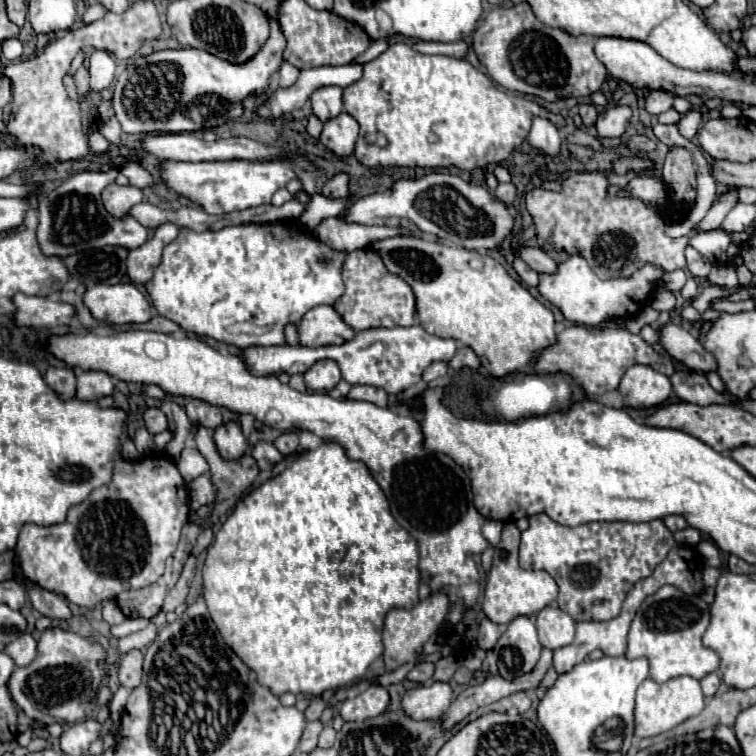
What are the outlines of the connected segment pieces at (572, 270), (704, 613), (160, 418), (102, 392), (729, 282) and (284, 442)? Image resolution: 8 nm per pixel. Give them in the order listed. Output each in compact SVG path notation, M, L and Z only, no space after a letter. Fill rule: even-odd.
M572 254L568 256L566 262L558 264L558 270L554 274L540 274L538 290L548 302L552 302L554 306L562 310L566 320L574 324L584 324L584 326L598 326L612 318L626 318L634 314L636 310L644 308L646 298L650 302L652 290L656 288L656 284L660 282L664 274L666 272L662 268L654 264L644 264L640 270L636 270L628 278L600 280L580 254Z
M662 586L656 594L648 596L638 608L626 644L626 658L648 658L650 678L654 682L668 682L676 676L692 676L696 680L718 670L720 658L702 646L702 634L708 628L710 610L700 596L688 596L674 586Z
M146 408L142 418L144 418L144 424L150 434L158 434L168 428L168 420L160 408Z
M82 372L78 376L78 388L76 388L76 398L78 400L98 400L102 396L112 396L114 394L114 384L110 374L106 372Z
M730 266L728 268L712 268L708 282L716 284L716 286L724 286L724 288L736 288L738 286L736 272Z
M284 432L284 434L280 434L272 444L274 444L284 456L288 456L288 454L292 454L292 452L296 450L296 446L298 446L298 434L296 434L296 432Z

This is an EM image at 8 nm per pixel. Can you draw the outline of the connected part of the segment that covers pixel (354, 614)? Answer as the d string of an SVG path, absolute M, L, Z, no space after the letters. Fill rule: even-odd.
M324 442L320 444L320 448L306 452L302 458L296 458L292 466L288 466L282 474L266 480L262 486L254 488L246 498L242 498L236 504L234 512L228 516L228 520L222 524L218 534L214 536L214 542L208 548L202 566L202 598L208 606L214 624L218 626L220 636L240 656L240 660L250 670L256 672L258 684L264 684L276 696L282 696L286 692L318 696L324 690L338 690L362 678L368 666L384 650L380 636L382 636L382 624L386 612L392 608L410 610L418 602L418 586L420 586L420 572L418 572L416 540L394 522L388 510L388 502L376 480L370 476L368 468L362 462L350 460L344 454L344 448L340 448L340 444L336 442Z

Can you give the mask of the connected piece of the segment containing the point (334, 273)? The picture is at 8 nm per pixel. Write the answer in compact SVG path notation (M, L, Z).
M296 220L280 224L240 224L220 232L200 234L180 228L180 236L164 246L162 262L144 288L156 312L190 334L210 336L236 348L280 346L284 344L284 326L288 322L296 324L314 306L334 304L344 292L340 268L346 254L330 250L324 242L316 240L316 236L310 236L310 232L302 234L300 230Z

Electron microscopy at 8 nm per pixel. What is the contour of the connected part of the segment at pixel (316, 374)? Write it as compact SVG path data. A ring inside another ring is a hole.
M320 360L304 374L304 384L314 392L328 392L340 382L340 378L340 368L334 360Z

